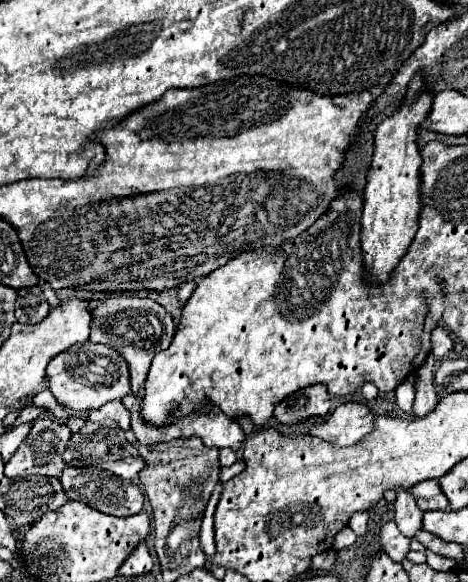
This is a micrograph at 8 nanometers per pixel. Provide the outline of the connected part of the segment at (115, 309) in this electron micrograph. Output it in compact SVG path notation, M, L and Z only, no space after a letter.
M129 295L109 297L105 303L97 303L91 311L93 311L91 341L109 345L127 359L129 371L131 371L131 391L139 395L145 387L145 377L147 377L153 355L167 349L173 339L173 333L175 333L173 317L165 311L163 305L159 305L153 299L129 297Z

